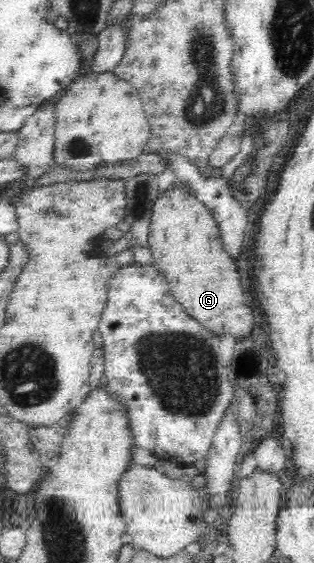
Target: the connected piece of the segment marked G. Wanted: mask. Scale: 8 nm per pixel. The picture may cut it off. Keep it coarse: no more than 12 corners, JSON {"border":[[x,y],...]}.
{"border":[[175,184],[154,203],[152,267],[218,340],[249,342],[235,257]]}

